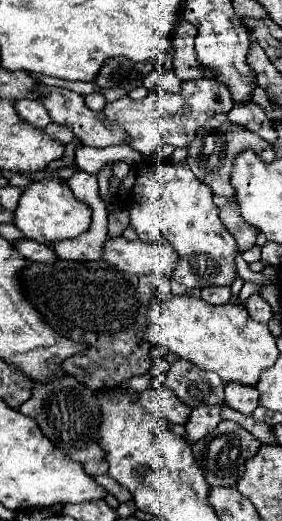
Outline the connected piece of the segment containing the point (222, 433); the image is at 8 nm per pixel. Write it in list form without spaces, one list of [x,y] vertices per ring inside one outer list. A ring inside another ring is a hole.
[[[223,421],[219,423],[211,433],[207,433],[203,439],[193,443],[193,457],[203,471],[203,477],[209,487],[223,485],[223,487],[235,487],[237,479],[245,471],[245,459],[255,455],[259,451],[259,439],[255,439],[247,429],[237,425],[235,421]]]

